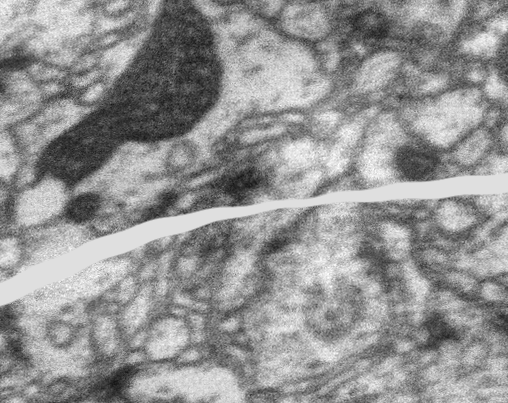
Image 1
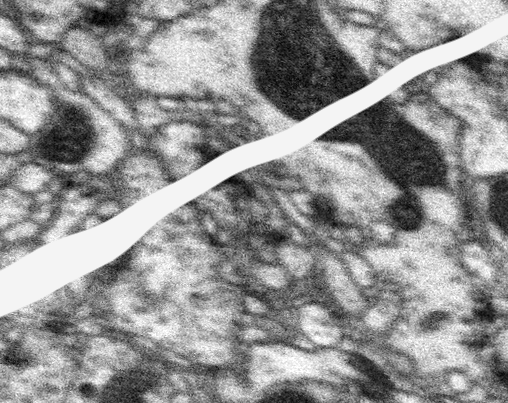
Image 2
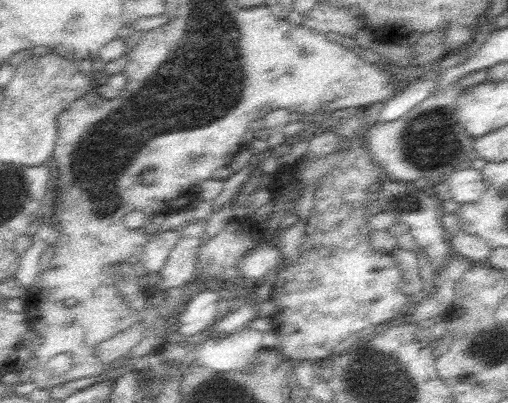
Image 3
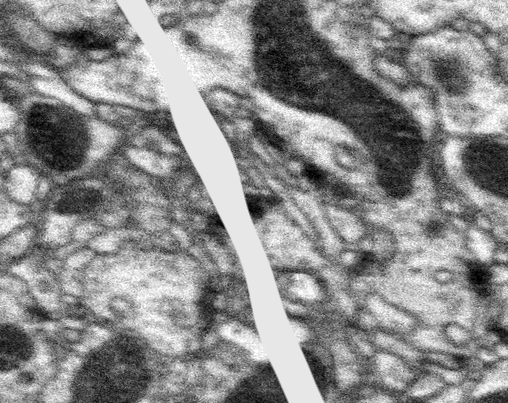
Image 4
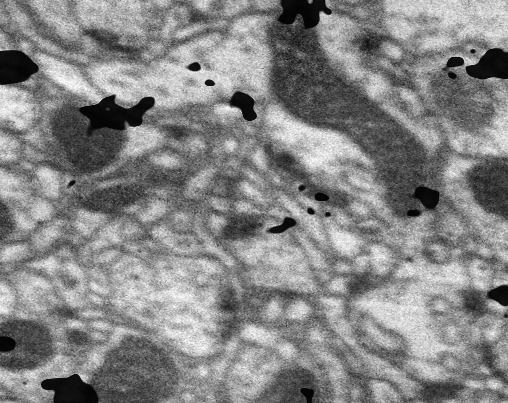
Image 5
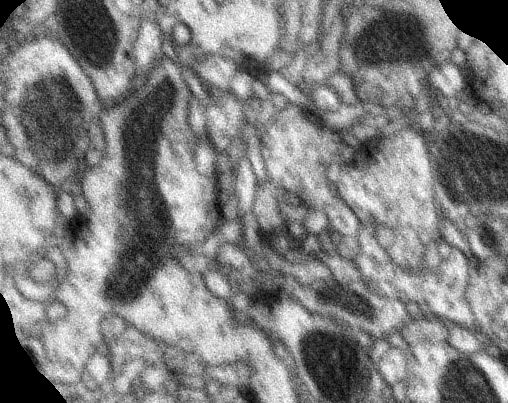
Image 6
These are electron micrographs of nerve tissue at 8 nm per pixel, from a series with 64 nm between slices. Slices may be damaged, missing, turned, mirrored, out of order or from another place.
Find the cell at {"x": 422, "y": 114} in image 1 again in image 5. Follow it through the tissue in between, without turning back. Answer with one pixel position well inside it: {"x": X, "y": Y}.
{"x": 7, "y": 106}

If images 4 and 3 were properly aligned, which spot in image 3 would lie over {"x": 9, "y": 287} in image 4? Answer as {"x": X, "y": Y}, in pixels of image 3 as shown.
{"x": 474, "y": 284}

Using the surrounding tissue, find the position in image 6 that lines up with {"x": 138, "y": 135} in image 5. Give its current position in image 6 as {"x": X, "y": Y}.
{"x": 299, "y": 332}

